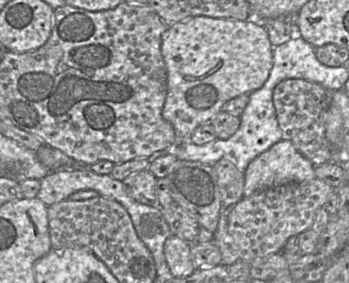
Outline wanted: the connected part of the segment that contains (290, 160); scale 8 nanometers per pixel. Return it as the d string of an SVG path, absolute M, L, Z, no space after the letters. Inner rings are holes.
M281 140L253 159L244 171L244 197L264 188L315 179L315 166L288 140Z

